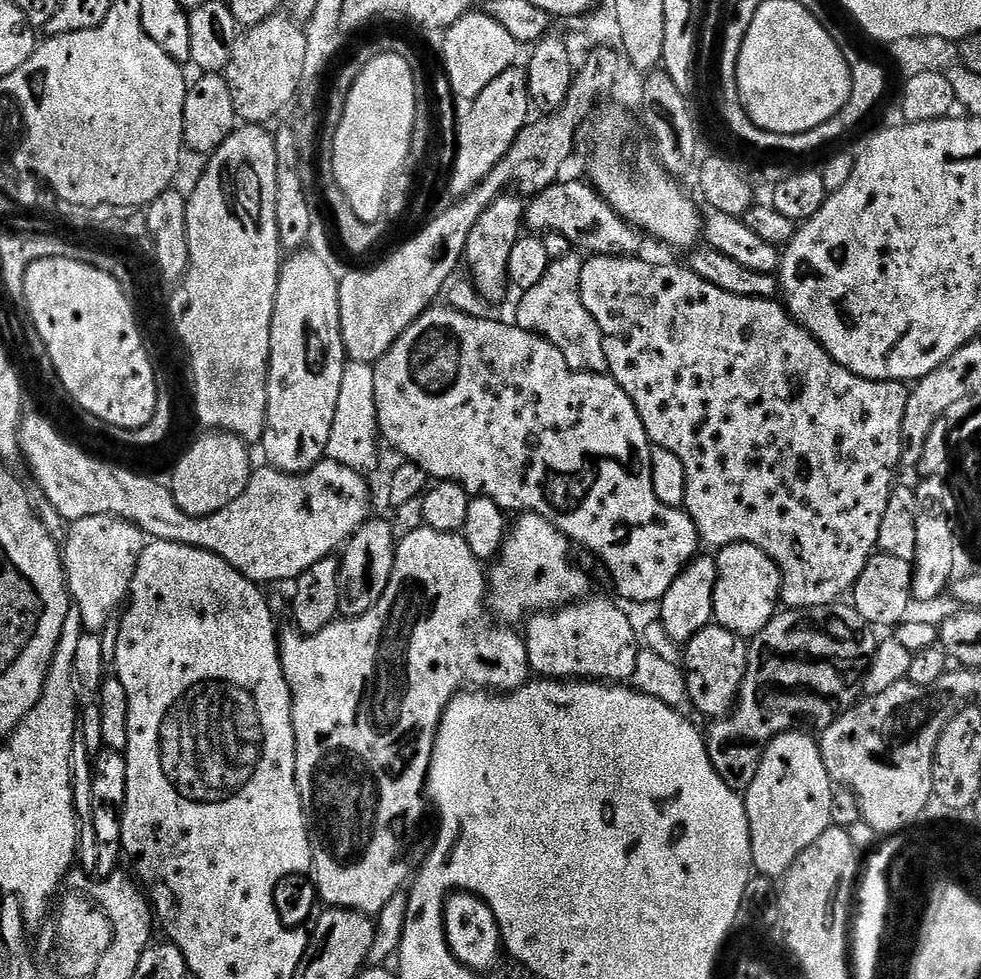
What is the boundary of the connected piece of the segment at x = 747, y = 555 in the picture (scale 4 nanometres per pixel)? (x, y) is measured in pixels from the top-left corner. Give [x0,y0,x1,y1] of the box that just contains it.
[712,544,780,638]

